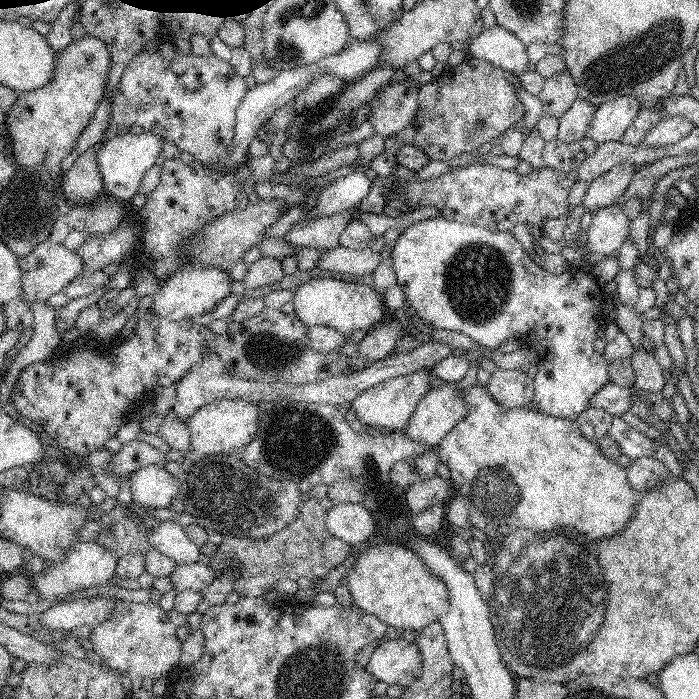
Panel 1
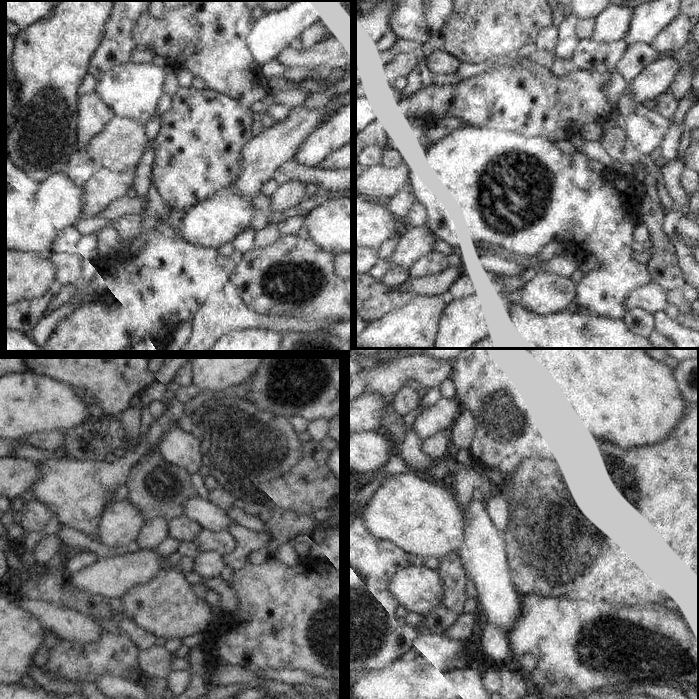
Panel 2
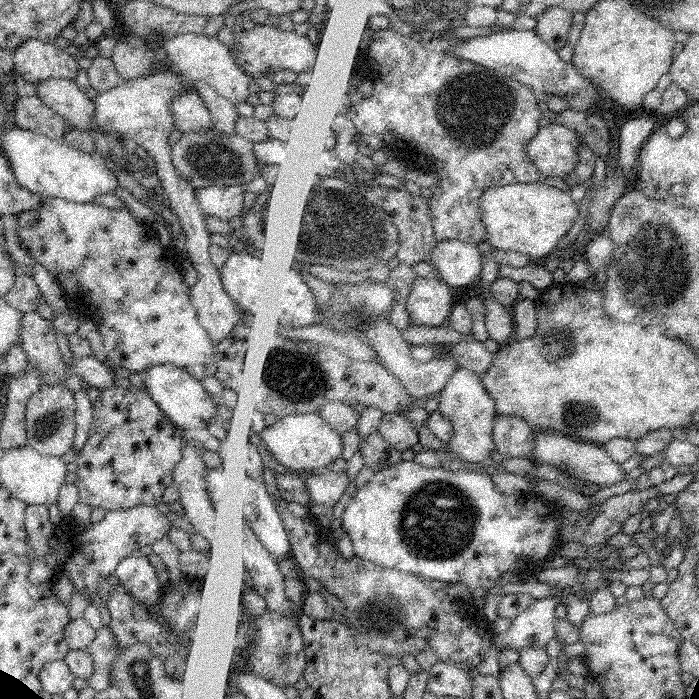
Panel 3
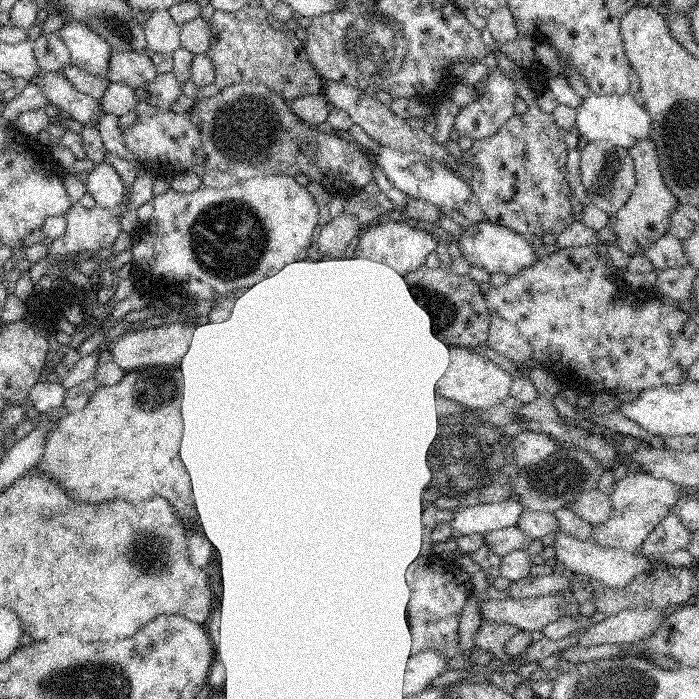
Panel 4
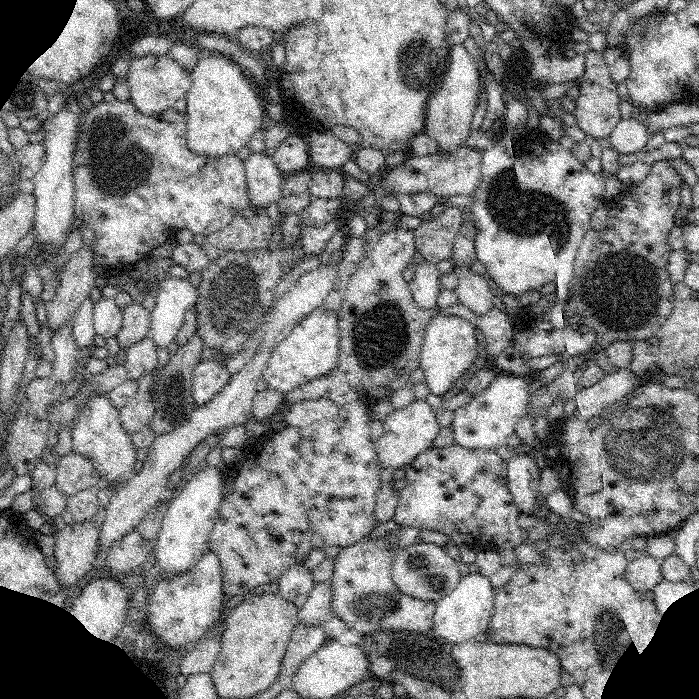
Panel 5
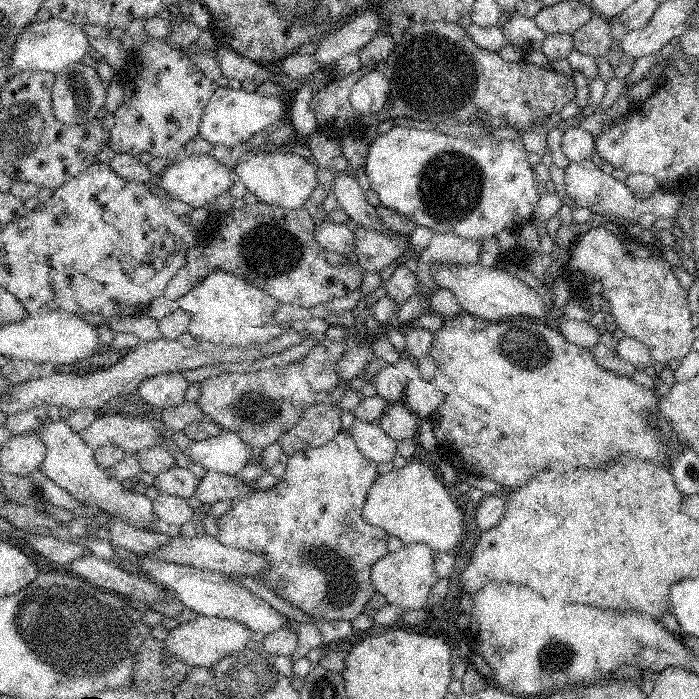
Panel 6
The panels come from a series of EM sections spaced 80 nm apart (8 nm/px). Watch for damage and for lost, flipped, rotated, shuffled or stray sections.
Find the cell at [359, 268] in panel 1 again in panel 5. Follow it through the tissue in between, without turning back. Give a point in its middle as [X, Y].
[475, 291]

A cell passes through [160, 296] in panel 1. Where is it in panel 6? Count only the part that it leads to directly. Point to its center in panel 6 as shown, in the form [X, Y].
[199, 180]

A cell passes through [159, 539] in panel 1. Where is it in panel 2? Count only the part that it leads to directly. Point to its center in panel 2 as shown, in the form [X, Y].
[211, 517]

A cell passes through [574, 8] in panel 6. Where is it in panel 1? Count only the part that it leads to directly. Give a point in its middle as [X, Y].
[572, 125]

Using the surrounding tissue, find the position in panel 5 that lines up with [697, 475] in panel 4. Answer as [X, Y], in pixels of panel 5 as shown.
[113, 527]

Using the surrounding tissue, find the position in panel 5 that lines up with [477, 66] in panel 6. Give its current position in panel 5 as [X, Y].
[649, 259]

